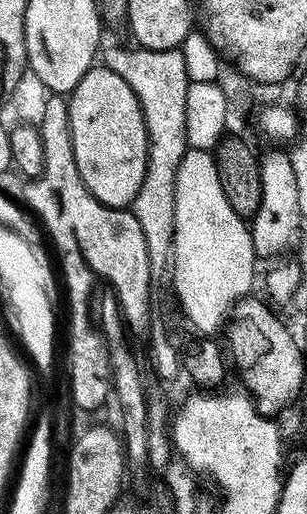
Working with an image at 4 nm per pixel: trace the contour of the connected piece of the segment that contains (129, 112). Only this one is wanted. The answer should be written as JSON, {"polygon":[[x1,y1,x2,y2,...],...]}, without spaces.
{"polygon":[[98,64,70,91,68,105,72,148,76,168,80,168,80,180,84,180,88,192,105,206,129,207,136,192,140,192,140,184,144,184,146,155,150,152,138,97,116,72]]}

